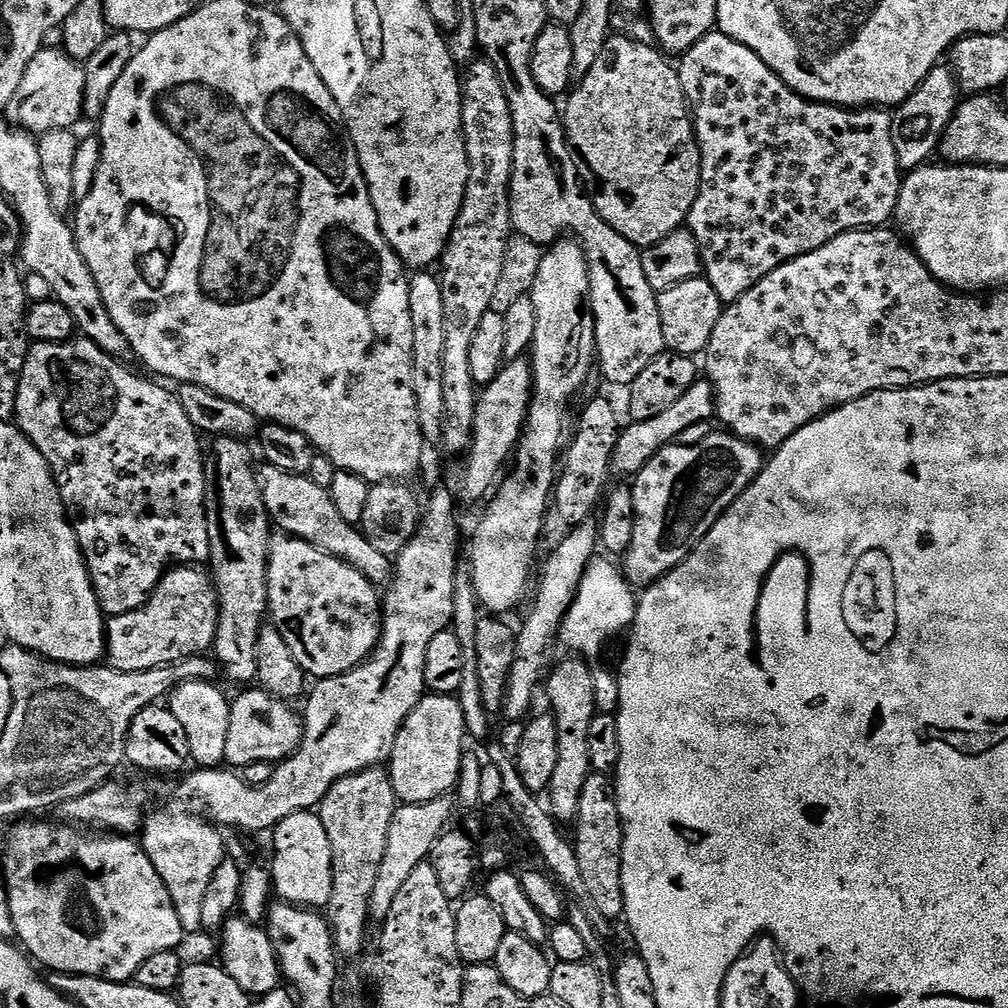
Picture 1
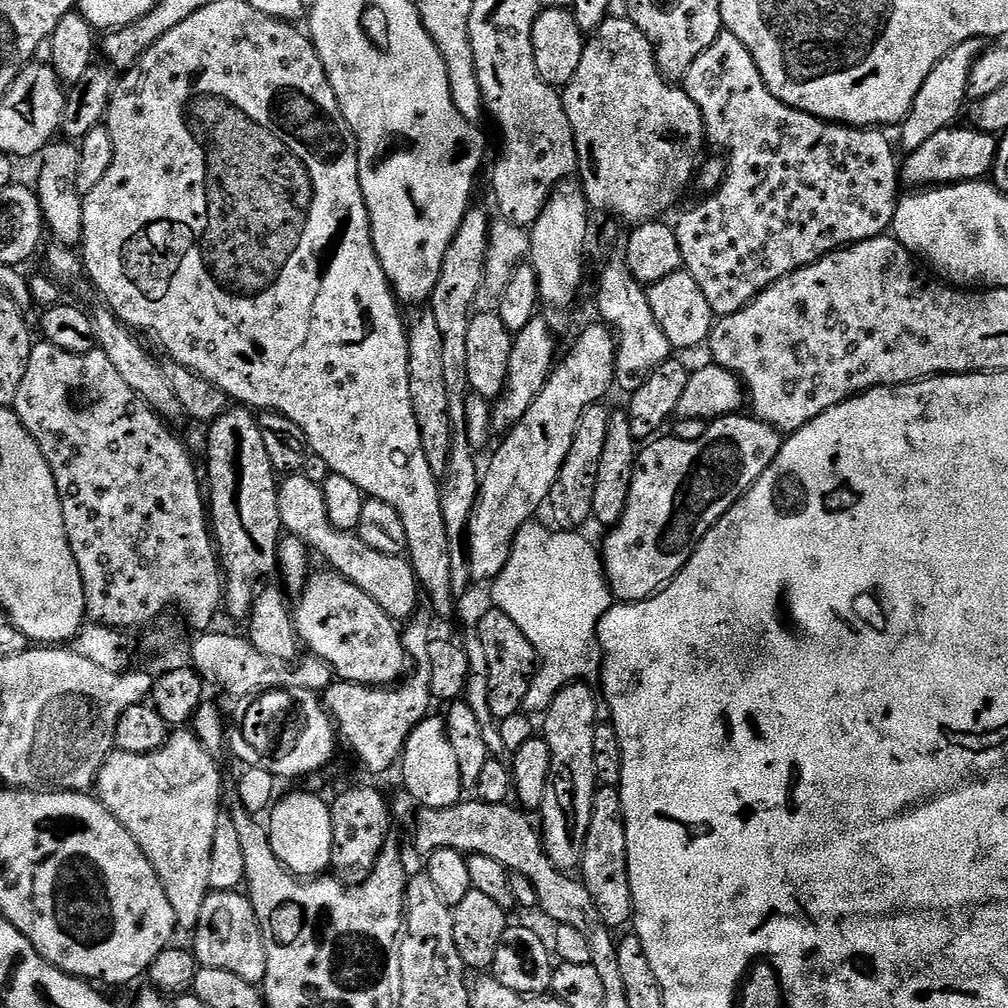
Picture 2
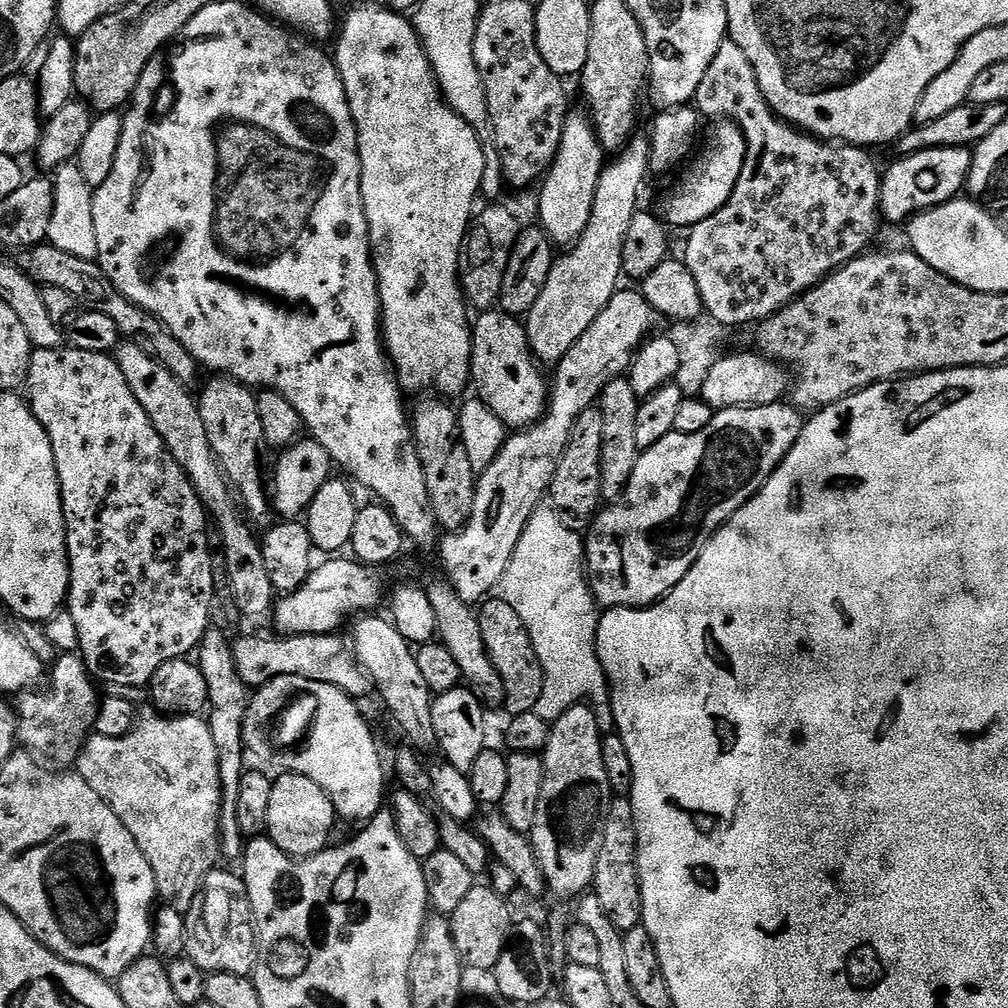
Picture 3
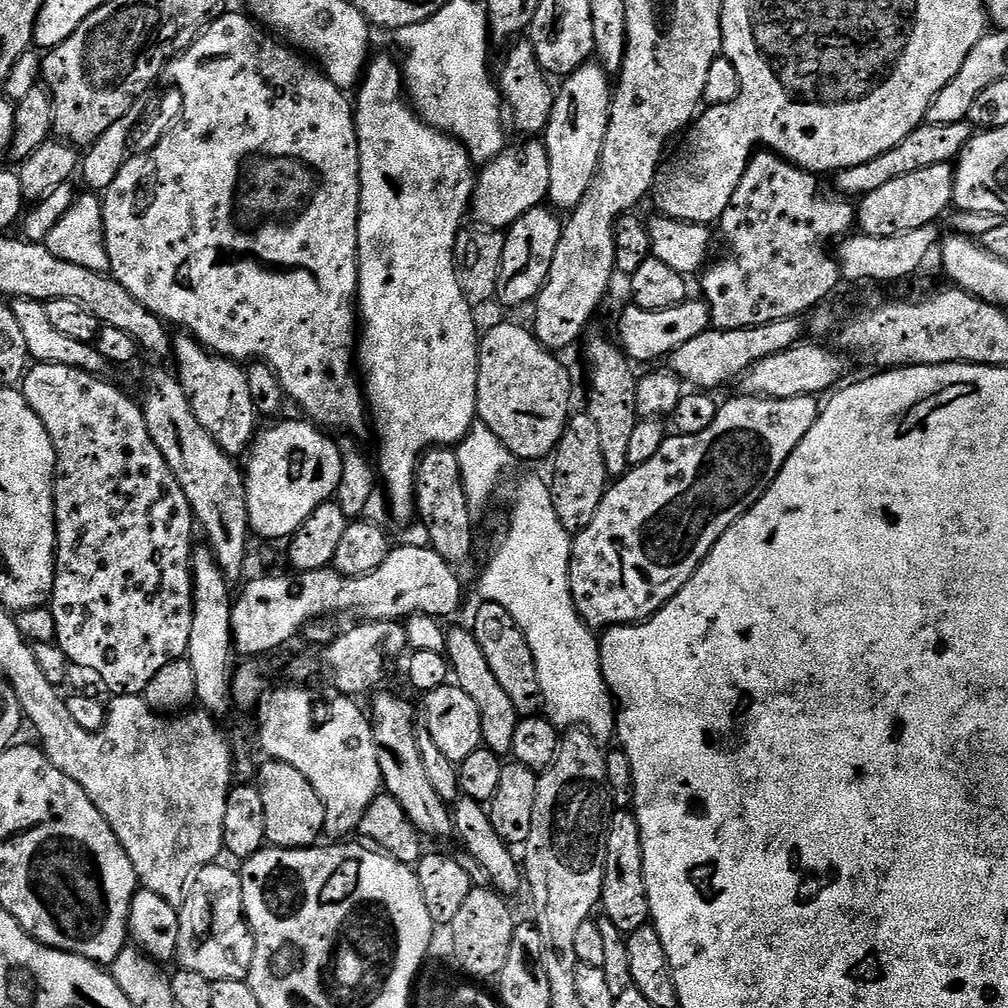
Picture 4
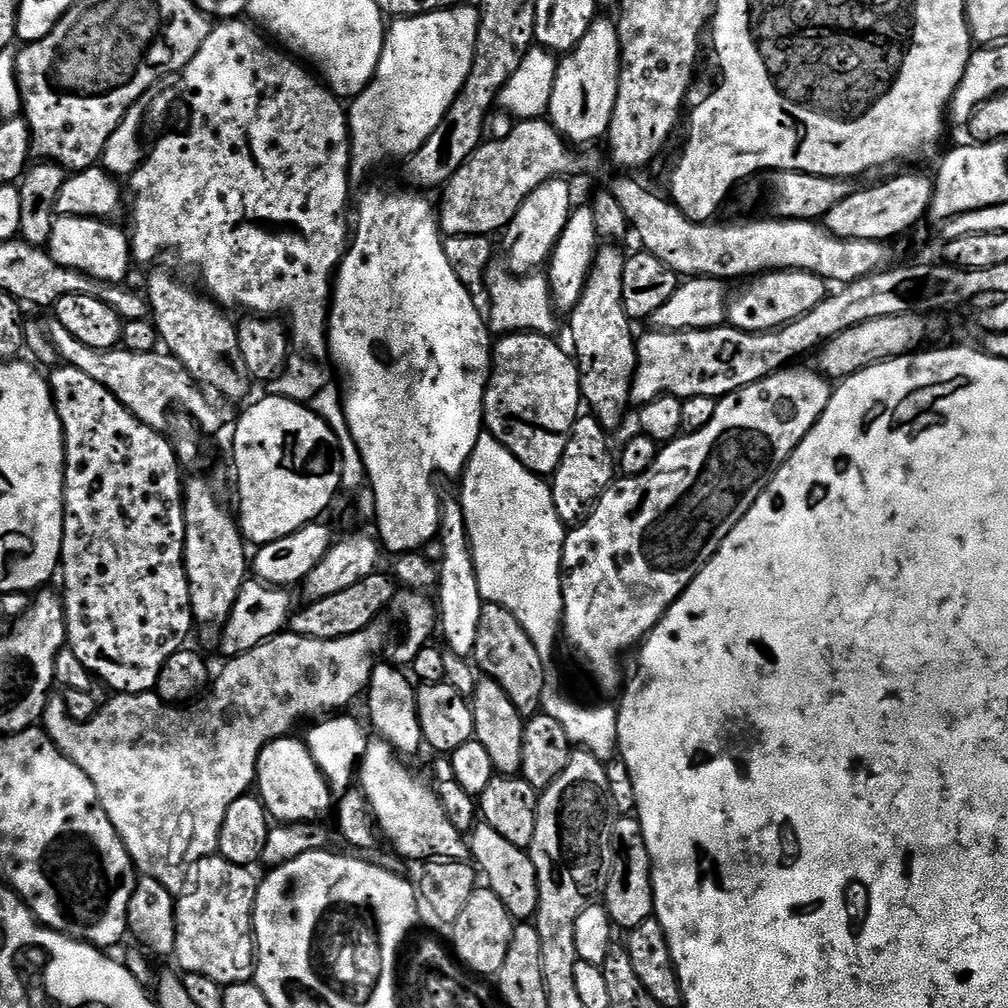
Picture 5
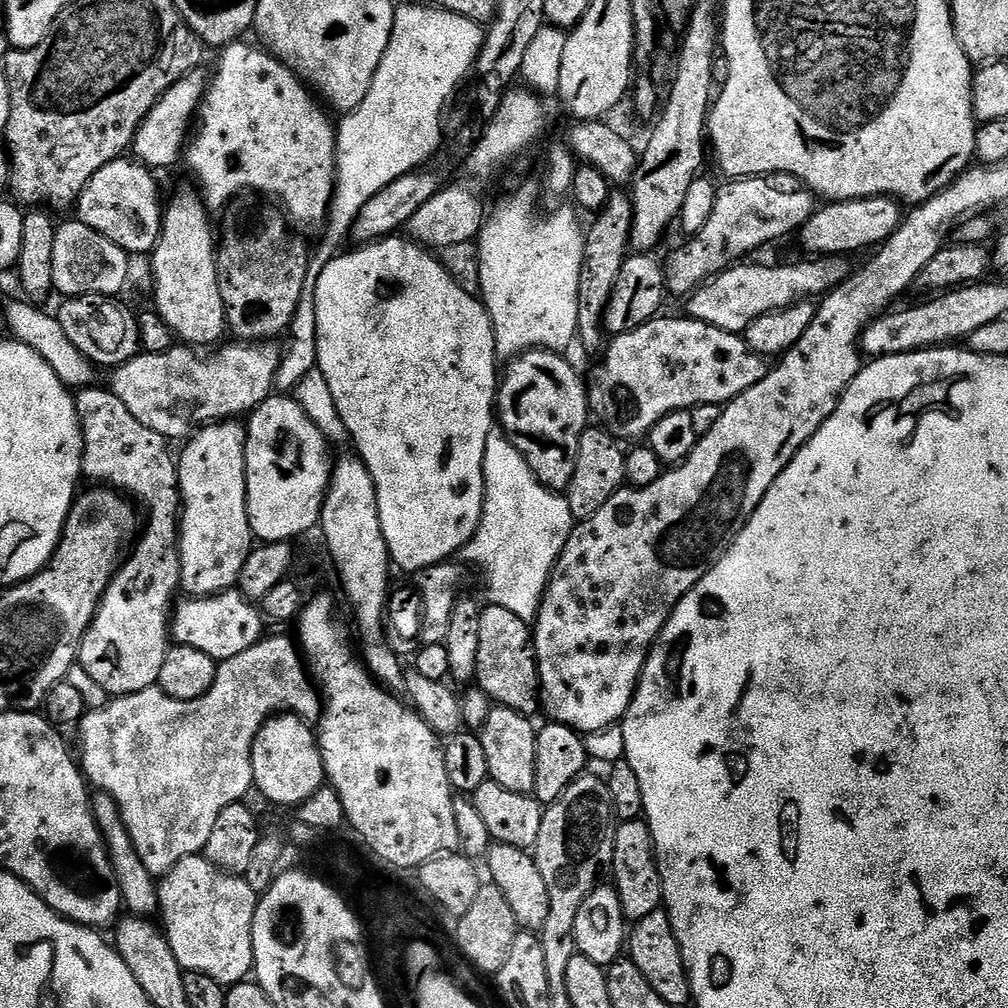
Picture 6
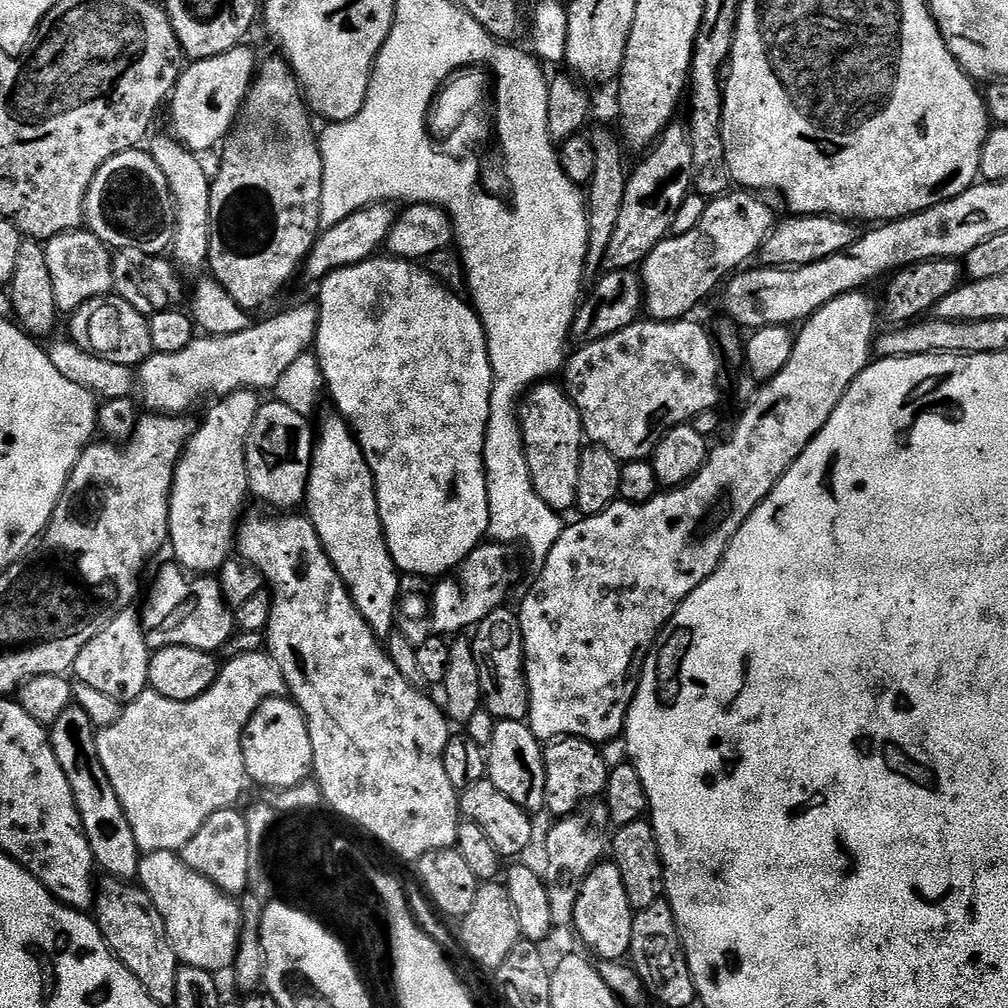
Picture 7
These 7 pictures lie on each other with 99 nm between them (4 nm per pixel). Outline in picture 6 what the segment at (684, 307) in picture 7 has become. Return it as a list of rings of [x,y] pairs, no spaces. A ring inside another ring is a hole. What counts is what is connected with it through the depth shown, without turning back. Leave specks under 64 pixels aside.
[[[771,172],[769,176],[741,176],[729,179],[716,192],[716,201],[712,204],[712,213],[708,221],[700,228],[700,233],[689,244],[684,244],[669,260],[666,260],[666,275],[668,278],[668,291],[674,297],[687,298],[706,280],[720,272],[731,268],[734,262],[743,261],[755,248],[763,244],[772,244],[783,236],[799,233],[800,227],[806,223],[818,207],[818,197],[812,189],[802,181],[785,172]]]

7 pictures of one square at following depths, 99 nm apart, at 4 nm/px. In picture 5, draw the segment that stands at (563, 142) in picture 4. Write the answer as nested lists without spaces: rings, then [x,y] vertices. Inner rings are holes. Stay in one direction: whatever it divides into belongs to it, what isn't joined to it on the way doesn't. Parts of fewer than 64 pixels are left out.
[[[603,18],[592,21],[590,30],[574,50],[567,53],[557,66],[557,77],[554,78],[554,90],[550,94],[547,115],[550,123],[560,131],[560,135],[572,146],[592,146],[595,140],[603,141],[608,134],[610,118],[614,114],[614,106],[618,98],[620,85],[620,29]]]

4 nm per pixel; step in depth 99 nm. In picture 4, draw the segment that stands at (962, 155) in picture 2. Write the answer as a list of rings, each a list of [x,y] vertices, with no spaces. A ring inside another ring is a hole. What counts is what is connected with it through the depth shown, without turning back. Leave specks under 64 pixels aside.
[[[948,162],[919,168],[902,178],[894,178],[884,186],[878,186],[878,190],[866,193],[859,201],[859,227],[871,236],[885,236],[939,221],[939,216],[944,211],[947,213],[953,203],[952,191],[955,181],[953,165]]]

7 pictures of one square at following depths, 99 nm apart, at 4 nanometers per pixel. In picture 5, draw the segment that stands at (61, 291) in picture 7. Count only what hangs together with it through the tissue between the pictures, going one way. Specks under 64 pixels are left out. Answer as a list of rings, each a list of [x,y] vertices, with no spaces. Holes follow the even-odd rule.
[[[57,216],[54,234],[46,251],[58,266],[80,272],[101,284],[123,285],[128,276],[128,264],[133,263],[130,251],[130,236],[127,231],[115,228],[115,223],[97,220],[90,216]]]

